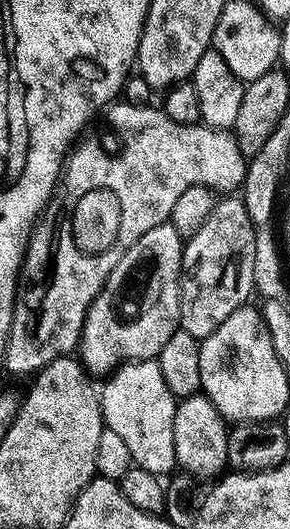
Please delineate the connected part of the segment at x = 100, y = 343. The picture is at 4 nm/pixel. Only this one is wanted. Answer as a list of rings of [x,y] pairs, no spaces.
[[[170,222],[153,226],[149,234],[141,238],[127,251],[125,258],[113,266],[105,286],[89,306],[79,338],[78,355],[81,363],[92,377],[106,377],[124,364],[133,364],[136,360],[155,360],[161,346],[173,338],[179,328],[179,277],[183,274],[184,237],[177,234]]]

